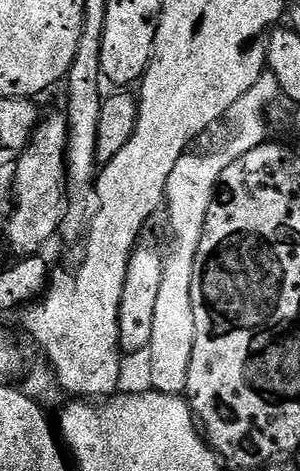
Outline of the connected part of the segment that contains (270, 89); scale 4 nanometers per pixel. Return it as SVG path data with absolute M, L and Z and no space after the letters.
M270 72L263 73L226 111L222 128L228 134L217 149L209 153L189 151L178 163L174 163L174 171L170 171L170 179L166 183L166 213L168 209L168 225L172 228L172 246L164 253L164 270L162 271L162 288L158 290L158 304L154 307L154 331L146 350L148 369L152 372L151 388L158 393L184 393L186 379L190 371L190 355L194 355L194 303L190 299L190 287L194 283L194 259L198 255L200 232L206 223L206 211L210 211L210 203L220 188L222 171L234 163L246 151L254 151L254 147L265 144L268 137L268 121L264 112L268 105L281 100L278 79Z

